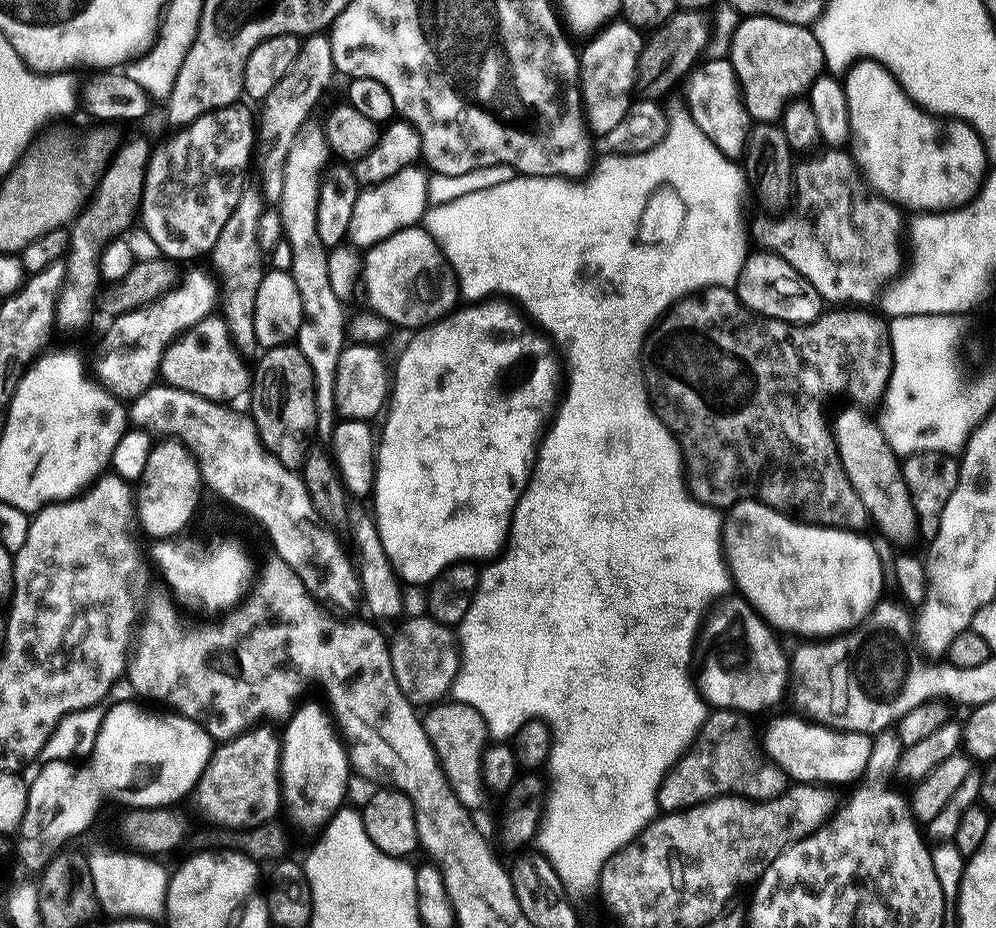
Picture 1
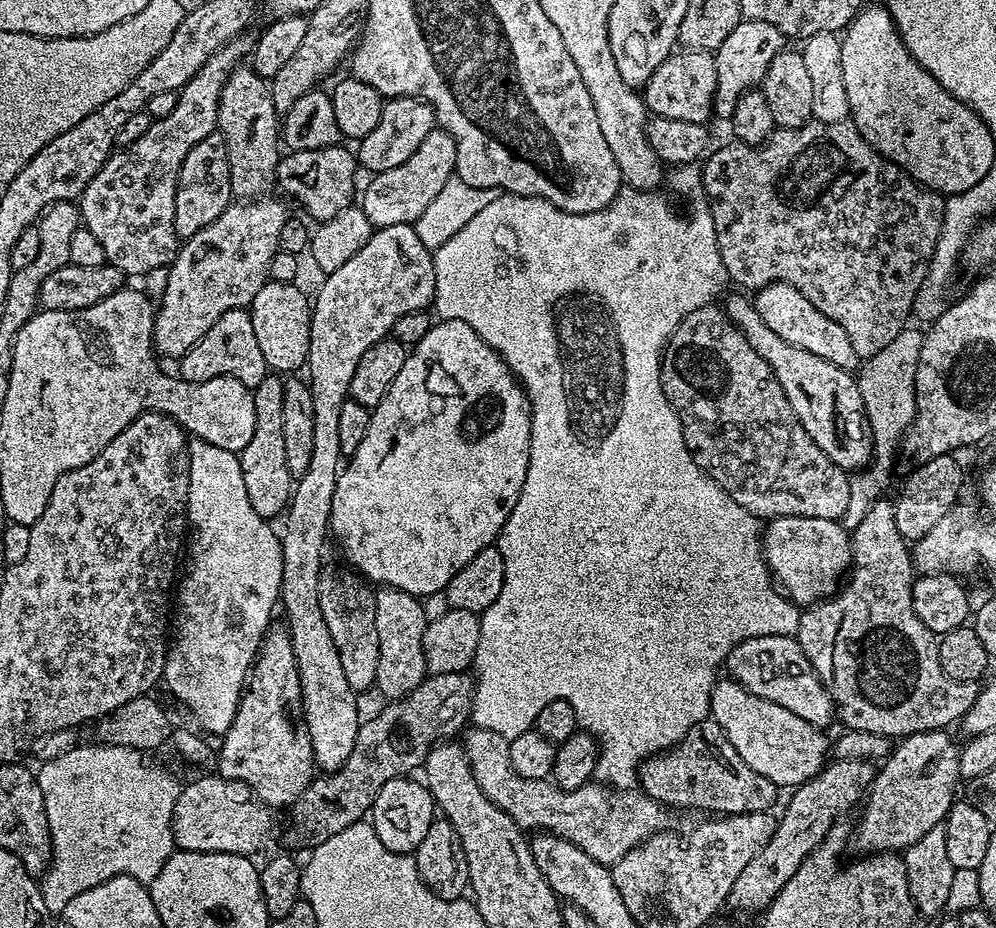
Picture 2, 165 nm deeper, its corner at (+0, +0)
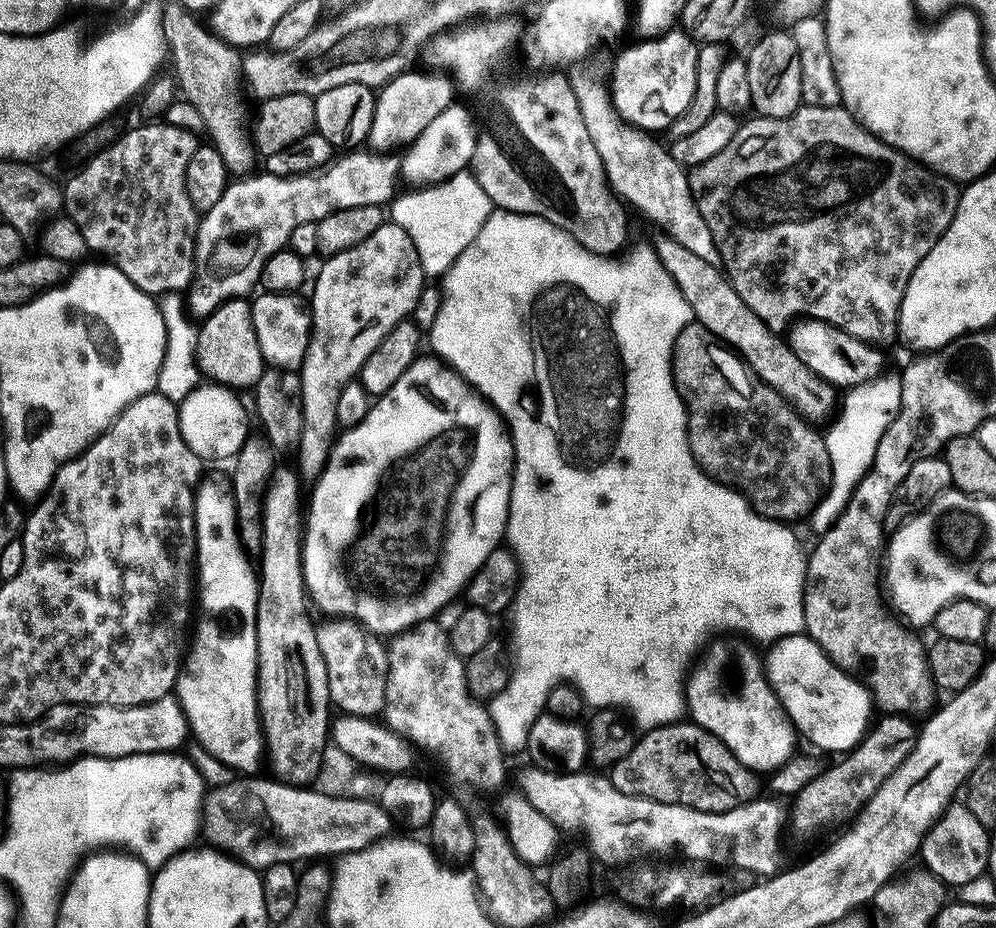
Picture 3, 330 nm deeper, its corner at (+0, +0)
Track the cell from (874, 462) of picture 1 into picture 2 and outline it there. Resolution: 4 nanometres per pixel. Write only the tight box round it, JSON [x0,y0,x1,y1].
[722,296,874,470]

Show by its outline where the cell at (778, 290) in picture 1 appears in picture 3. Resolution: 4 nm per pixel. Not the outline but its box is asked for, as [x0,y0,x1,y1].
[786,318,884,390]

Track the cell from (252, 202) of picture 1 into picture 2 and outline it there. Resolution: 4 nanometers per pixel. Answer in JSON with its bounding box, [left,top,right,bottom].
[218,66,282,202]

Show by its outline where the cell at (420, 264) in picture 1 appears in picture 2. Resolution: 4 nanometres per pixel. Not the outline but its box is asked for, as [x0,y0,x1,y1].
[279,224,436,774]

